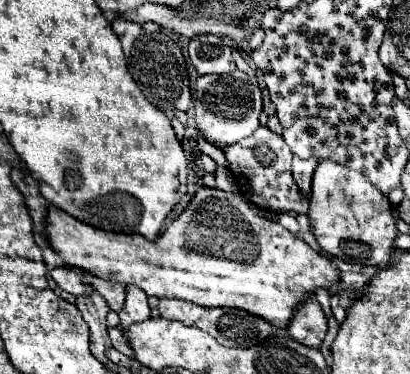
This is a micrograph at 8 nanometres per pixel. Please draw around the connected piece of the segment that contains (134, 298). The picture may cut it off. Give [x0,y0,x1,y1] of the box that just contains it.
[119,286,151,330]

